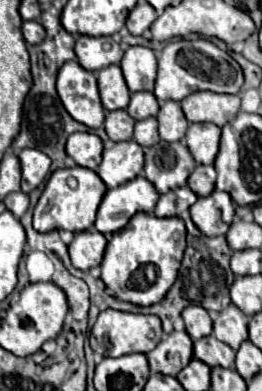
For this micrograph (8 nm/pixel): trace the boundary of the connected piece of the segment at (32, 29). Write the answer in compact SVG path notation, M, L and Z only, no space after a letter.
M24 21L22 23L22 35L24 35L26 43L34 45L34 43L40 43L46 37L46 31L42 29L42 25L38 21Z

